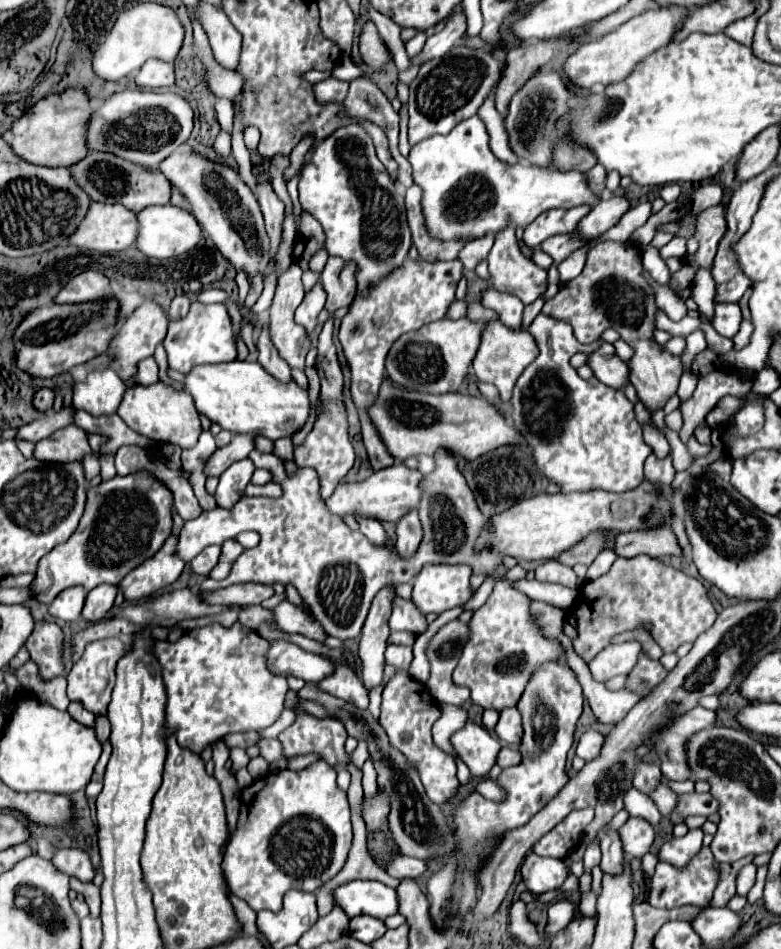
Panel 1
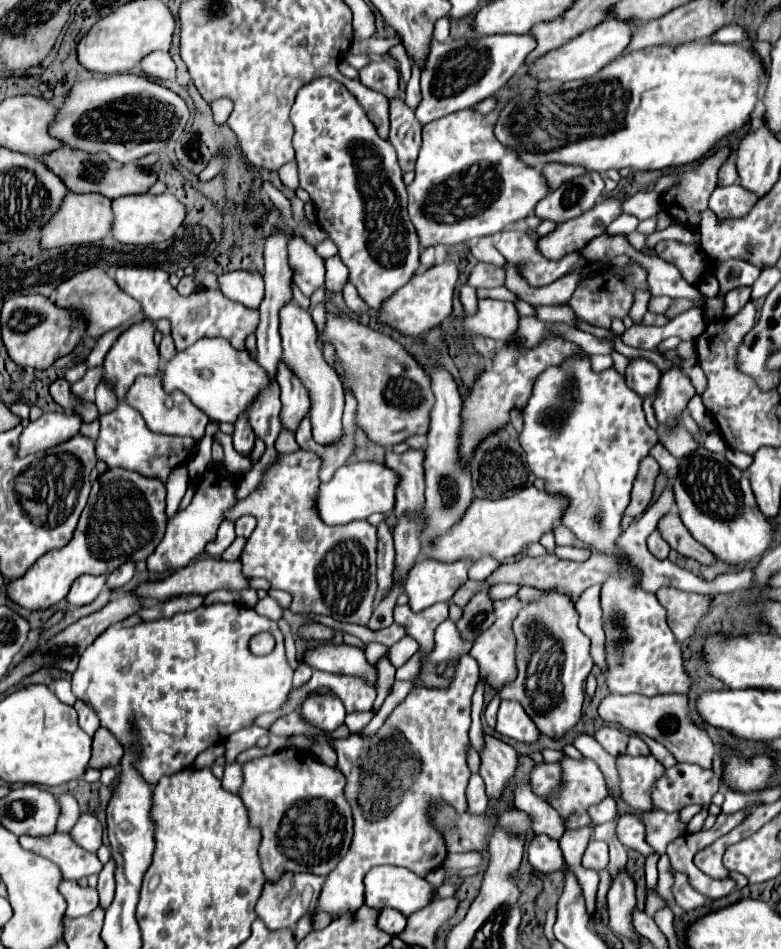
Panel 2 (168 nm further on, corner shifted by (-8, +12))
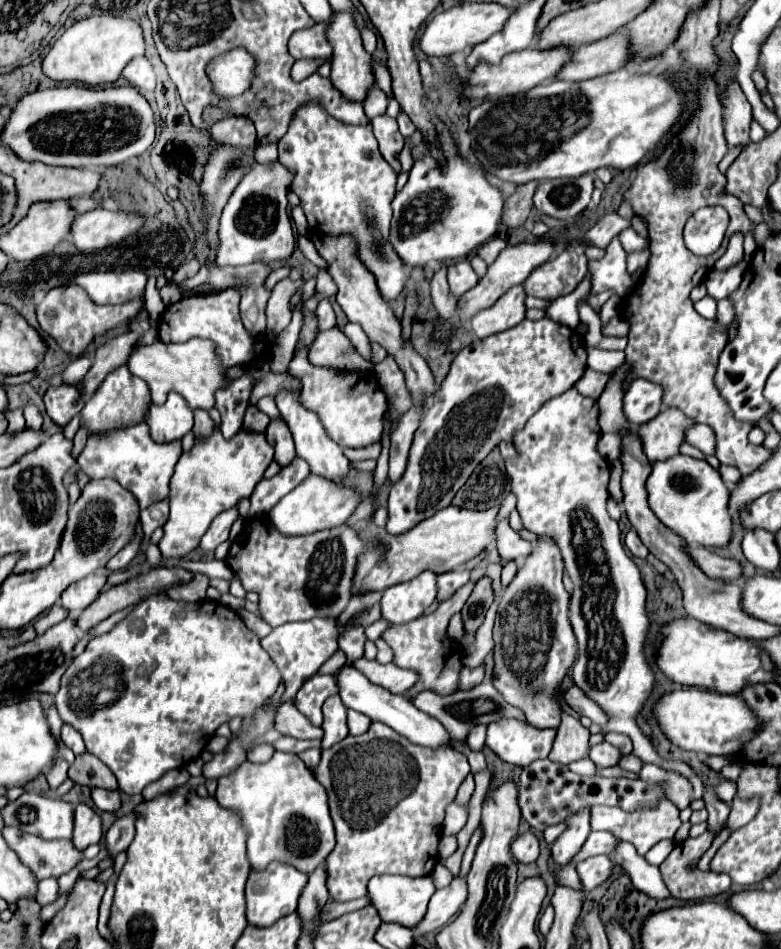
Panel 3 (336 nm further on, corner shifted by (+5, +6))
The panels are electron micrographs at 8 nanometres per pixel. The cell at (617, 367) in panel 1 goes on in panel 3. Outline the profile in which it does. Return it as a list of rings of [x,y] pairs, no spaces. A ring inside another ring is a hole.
[[[634,378],[624,392],[624,416],[634,426],[652,420],[662,410],[662,388],[644,378]]]

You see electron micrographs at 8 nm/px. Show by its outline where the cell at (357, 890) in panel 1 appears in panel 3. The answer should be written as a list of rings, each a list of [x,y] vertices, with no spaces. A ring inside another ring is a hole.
[[[382,874],[382,876],[374,876],[368,882],[368,898],[370,898],[370,904],[378,910],[380,918],[384,922],[398,922],[398,924],[408,926],[408,928],[416,926],[424,918],[428,900],[432,898],[434,892],[436,892],[436,888],[434,888],[430,876],[410,878],[410,876],[388,876],[388,874]]]

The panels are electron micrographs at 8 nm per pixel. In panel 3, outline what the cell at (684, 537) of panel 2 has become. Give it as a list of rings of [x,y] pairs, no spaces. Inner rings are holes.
[[[684,546],[684,550],[688,552],[688,556],[692,560],[696,560],[696,566],[700,566],[700,570],[704,570],[704,574],[708,574],[708,578],[728,578],[728,580],[736,580],[742,576],[742,568],[736,560],[726,560],[702,546]]]

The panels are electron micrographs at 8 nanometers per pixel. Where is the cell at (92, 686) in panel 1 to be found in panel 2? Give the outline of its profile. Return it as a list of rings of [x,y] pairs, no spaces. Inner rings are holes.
[[[239,602],[199,606],[191,612],[139,622],[131,628],[113,624],[81,655],[71,684],[73,694],[97,712],[101,726],[107,728],[123,748],[139,748],[139,762],[135,762],[135,768],[143,780],[155,786],[161,776],[171,776],[189,768],[199,752],[251,726],[253,718],[259,714],[279,710],[291,690],[291,678],[293,670],[287,662],[283,636],[277,624]],[[259,632],[269,632],[277,640],[275,650],[267,656],[255,656],[249,650],[249,640]]]

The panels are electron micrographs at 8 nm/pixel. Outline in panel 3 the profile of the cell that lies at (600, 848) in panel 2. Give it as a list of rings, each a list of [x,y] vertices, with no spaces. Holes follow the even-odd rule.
[[[608,856],[586,858],[582,862],[576,862],[576,870],[578,870],[578,876],[580,876],[584,888],[594,890],[596,886],[600,886],[610,876],[612,860]]]

